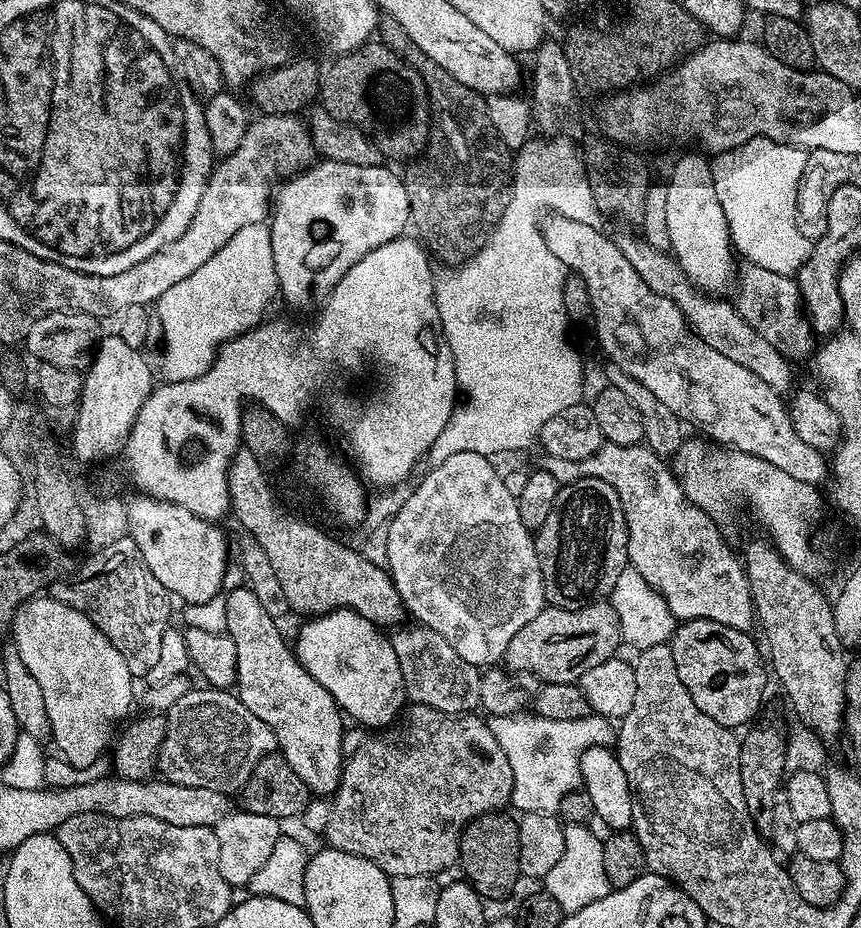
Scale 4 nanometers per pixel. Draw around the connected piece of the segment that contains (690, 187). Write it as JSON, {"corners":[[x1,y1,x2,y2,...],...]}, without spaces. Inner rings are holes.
{"corners":[[696,152,686,153,677,162,672,177,666,180,666,230,672,243,670,252,691,284,698,285,709,294,724,294,727,288,729,291,733,287,738,272,737,257,726,214,722,214,722,202,718,202,718,194,714,190,709,157]]}

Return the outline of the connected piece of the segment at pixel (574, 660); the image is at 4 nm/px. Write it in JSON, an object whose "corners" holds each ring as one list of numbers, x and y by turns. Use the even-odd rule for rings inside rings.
{"corners":[[597,602,578,610,546,606,537,616,530,618,530,622,526,622,526,626,522,626,522,630,514,634,514,638,510,638,510,646,504,651,503,663,513,673,526,671,546,684,574,684,580,681,586,670,613,659,617,655,616,647,621,647,621,644,618,614,611,603]]}

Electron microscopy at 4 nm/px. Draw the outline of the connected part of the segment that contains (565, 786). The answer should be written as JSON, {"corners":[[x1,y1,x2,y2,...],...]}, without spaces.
{"corners":[[515,714,509,716,487,717,490,730,494,738,498,738,498,746,502,746,507,761,510,762,510,770,514,774,514,786,512,787,511,807,516,807,517,813,525,812,550,812,559,813,560,803,566,794,577,791,581,787,580,755,594,746,603,744,611,745,614,740,614,728,603,716,589,714,582,718,576,718,570,722,554,722,538,715]]}

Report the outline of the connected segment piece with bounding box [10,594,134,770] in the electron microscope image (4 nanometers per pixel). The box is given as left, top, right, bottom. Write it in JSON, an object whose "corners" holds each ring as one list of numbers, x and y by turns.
{"corners":[[50,594,33,596,16,609,10,625,11,636,11,643,18,650,26,670,30,670,30,674,34,674,34,682,38,682,38,690,48,715,50,740,56,743,57,750,64,755,69,769,85,768,101,759,117,735,116,723,127,714,128,707,134,704,134,678,130,674,130,666,126,666,126,658,114,650,110,640,84,614,69,604,58,602]]}

